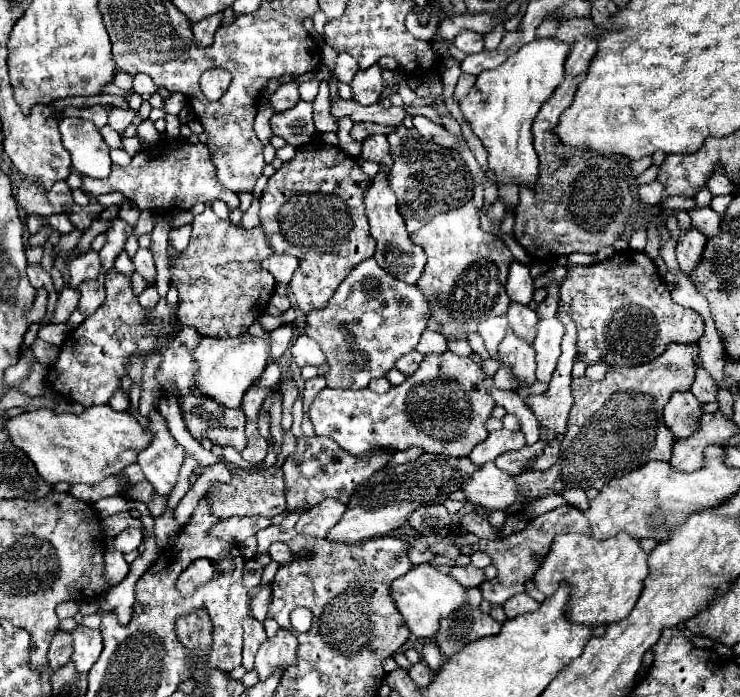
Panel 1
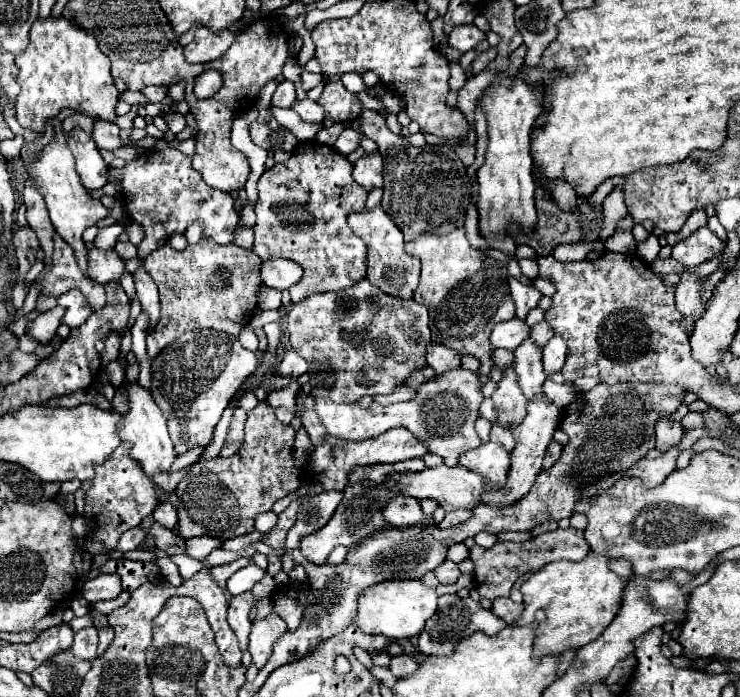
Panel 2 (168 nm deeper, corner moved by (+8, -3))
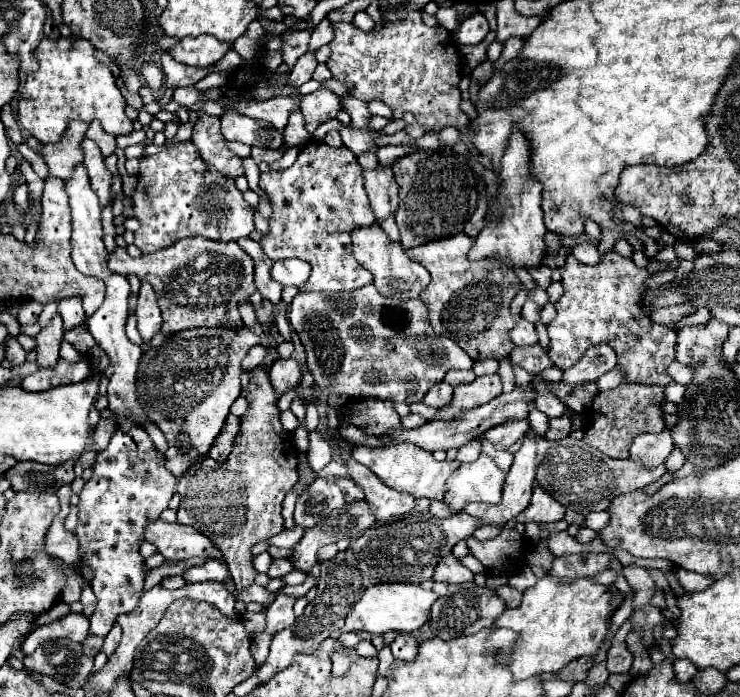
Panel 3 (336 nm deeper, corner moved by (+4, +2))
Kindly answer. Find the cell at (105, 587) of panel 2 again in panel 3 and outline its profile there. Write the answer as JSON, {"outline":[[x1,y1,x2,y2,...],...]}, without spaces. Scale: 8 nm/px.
{"outline":[[118,420,116,432,110,438,110,444,106,450,98,452,96,464,92,468,92,478,86,482,84,490,80,492,80,504,78,504,78,526,74,530,78,542,80,542,80,554,82,560,94,570,92,578,92,590,96,594,96,610,90,616,90,634,94,636,106,636,110,628,114,626,116,618,120,614,132,612,142,596,144,578,146,578,146,562,140,556,138,548,144,542,144,530,150,522,158,520,160,514,168,508,168,502,172,494,176,492,176,478,166,468,166,456,156,450,154,442,150,440,148,432,138,426,136,420]]}

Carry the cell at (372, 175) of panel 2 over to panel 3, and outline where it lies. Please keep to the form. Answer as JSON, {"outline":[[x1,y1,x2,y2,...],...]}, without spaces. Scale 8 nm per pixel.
{"outline":[[378,166,376,170,366,170,364,178,376,222,382,222,398,210,398,184,394,180,394,172]]}

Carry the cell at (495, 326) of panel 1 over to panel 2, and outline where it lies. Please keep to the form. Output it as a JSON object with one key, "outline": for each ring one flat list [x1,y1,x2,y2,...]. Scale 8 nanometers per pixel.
{"outline":[[514,317,510,321,504,321,504,323,496,325,496,329,490,333,490,343,494,347,514,351,528,337,528,333,530,333,530,327,522,319]]}

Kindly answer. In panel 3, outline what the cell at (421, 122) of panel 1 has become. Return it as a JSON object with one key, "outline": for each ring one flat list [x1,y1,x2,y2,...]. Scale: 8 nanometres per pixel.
{"outline":[[342,126,340,130,340,136,342,136,342,142,346,148,350,148,356,156,370,150,370,146,374,144,374,138,358,128,352,128,352,126]]}

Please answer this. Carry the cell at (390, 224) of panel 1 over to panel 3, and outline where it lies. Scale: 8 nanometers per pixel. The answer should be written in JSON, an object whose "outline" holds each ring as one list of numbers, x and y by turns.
{"outline":[[366,226,366,228,356,228,352,232,352,244,354,244,354,256,356,260,370,270,370,274,374,276,374,286,376,290,386,296,386,298,398,298,398,300,406,300,406,298,418,298,420,292,430,284,430,274,428,270,418,264,412,262,406,256,406,250,400,244,394,244,388,240,386,232,378,226]]}

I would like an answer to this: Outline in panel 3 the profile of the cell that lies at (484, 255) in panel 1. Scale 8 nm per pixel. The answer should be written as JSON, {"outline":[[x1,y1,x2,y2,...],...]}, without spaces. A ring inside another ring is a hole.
{"outline":[[458,234,446,240,430,242,406,250,408,258,420,262,432,276,428,288,420,294,430,310,430,324,438,336,454,340,472,360,502,360,508,358,514,344,508,336,516,320,510,314,510,302,520,290,520,278,514,270,496,260,470,262,466,258,472,248,472,238],[464,330,464,332,462,332]]}

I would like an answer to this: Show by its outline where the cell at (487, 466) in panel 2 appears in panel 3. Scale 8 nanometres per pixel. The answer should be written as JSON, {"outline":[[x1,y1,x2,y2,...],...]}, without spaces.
{"outline":[[486,454,470,464,460,464,446,480,444,504,452,514,462,512,470,502,498,504,502,496,504,472]]}

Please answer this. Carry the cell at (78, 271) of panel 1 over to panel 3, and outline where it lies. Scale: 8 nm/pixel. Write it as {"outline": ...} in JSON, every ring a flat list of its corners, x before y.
{"outline":[[184,238,168,248,140,258,132,258,126,250,116,248,108,256,108,268,116,274,134,274,138,280,152,284,164,318,162,332,180,332,196,326,218,324,238,324,238,328,242,328,238,302,246,300,256,290,254,264,236,242]]}

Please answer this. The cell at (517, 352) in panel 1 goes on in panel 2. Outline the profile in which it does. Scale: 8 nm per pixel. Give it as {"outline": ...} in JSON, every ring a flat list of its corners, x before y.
{"outline":[[514,365,502,369,502,381,498,381,496,391,492,393,492,401,498,409,498,423,504,427,520,423,522,417,526,417,528,399,524,397,518,385,518,375,514,371]]}

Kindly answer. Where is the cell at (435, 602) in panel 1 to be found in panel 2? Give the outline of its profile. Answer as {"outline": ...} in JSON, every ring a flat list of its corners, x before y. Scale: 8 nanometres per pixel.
{"outline":[[394,579,378,583,358,599,358,627,366,633,382,633,390,639,408,639,424,629,424,623,438,609,438,593,422,579]]}

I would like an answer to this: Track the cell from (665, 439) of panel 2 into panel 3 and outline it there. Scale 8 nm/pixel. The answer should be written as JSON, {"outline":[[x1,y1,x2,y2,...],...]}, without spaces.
{"outline":[[668,430,658,434,638,434,630,446,630,458,640,462,644,468,656,468,666,462,672,450,674,442]]}

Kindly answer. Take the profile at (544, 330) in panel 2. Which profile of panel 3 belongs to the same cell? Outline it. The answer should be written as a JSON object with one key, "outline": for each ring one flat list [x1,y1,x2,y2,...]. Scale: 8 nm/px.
{"outline":[[536,344,536,346,526,346,526,348,514,348,510,352,510,362,516,366,522,366,528,374,540,374,546,368,554,368,552,360,548,358,548,352]]}

